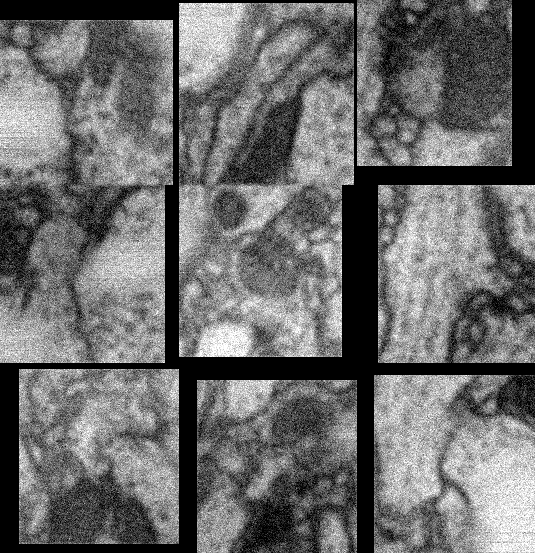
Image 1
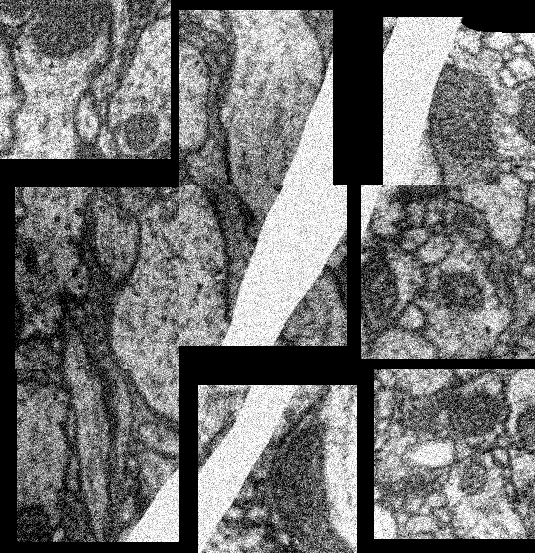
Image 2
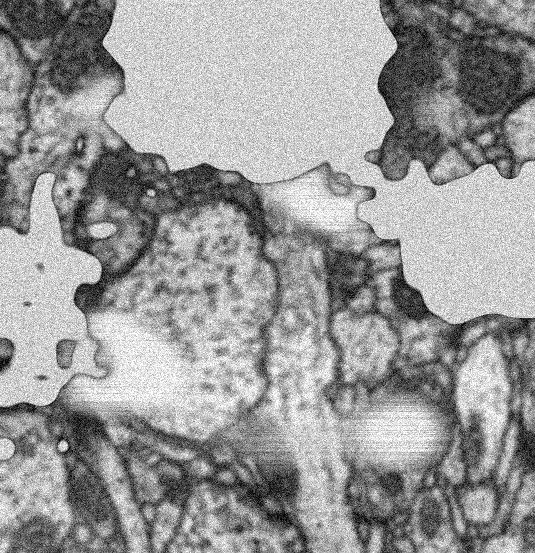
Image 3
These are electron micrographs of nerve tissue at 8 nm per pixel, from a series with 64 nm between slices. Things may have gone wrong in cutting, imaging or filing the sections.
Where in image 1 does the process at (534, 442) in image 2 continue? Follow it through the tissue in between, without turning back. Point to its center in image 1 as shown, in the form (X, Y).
(222, 346)

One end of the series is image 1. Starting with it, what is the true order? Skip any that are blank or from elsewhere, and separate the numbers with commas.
1, 3, 2

